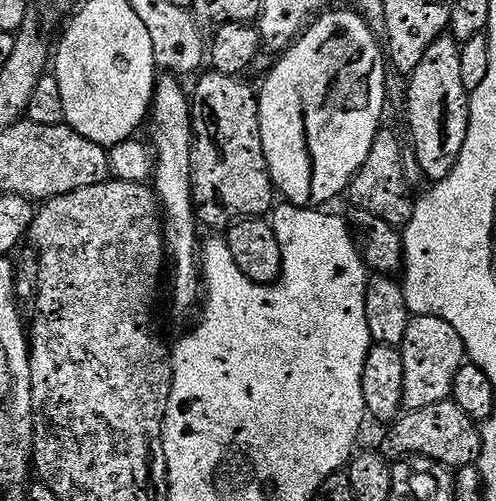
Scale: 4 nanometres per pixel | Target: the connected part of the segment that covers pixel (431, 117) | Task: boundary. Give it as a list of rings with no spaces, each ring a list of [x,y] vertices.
[[[450,36],[438,38],[431,45],[421,64],[409,75],[407,83],[407,122],[411,125],[411,142],[415,145],[415,158],[423,169],[423,174],[432,183],[439,182],[449,172],[453,172],[459,159],[460,139],[455,138],[455,130],[447,123],[447,102],[459,102],[468,97],[469,91],[461,84],[460,43]]]

